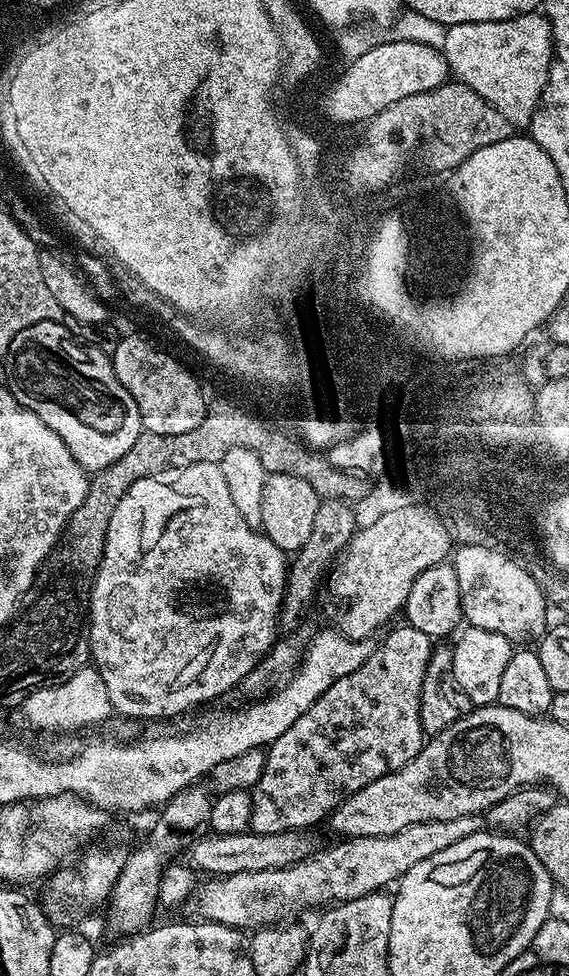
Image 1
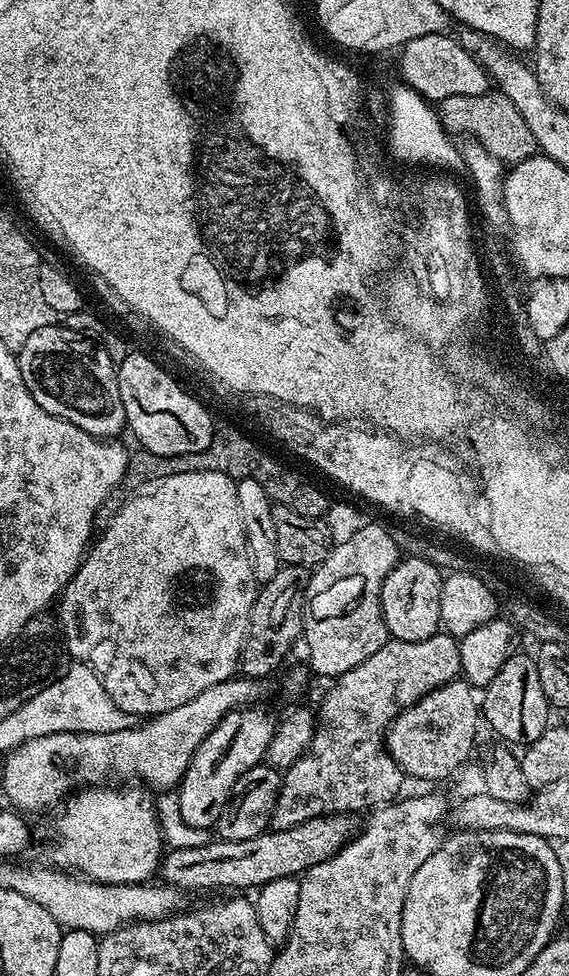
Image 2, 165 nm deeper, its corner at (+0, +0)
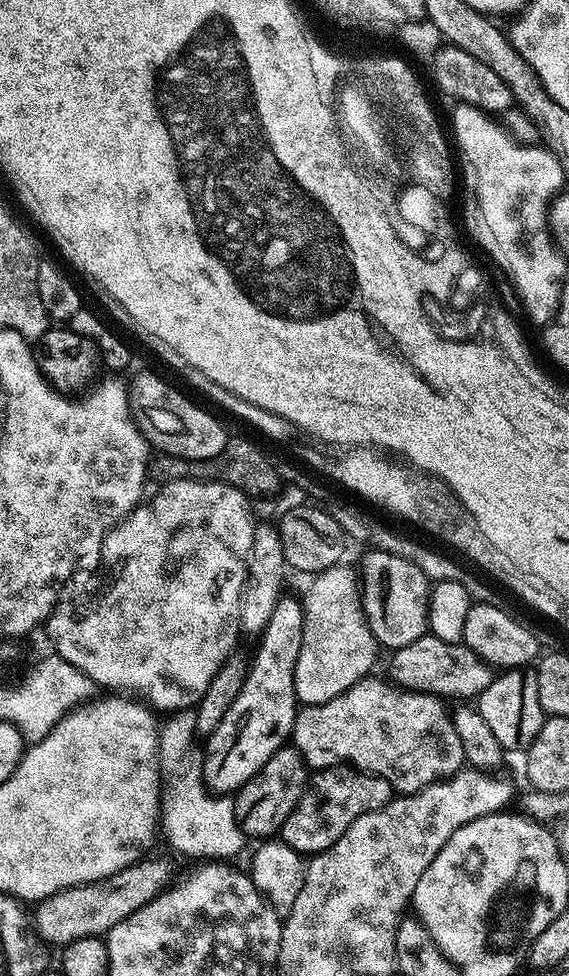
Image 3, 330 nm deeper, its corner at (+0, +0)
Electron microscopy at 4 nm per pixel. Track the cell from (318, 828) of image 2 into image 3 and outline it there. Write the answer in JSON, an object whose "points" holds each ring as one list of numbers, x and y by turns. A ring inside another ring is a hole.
{"points":[[141,858,118,874,102,878,98,882,79,884,48,896,35,905,36,913,30,920,36,923,36,932,48,944,63,946,78,942,78,938,103,937,118,926,130,914,142,910,158,893,169,887,168,864,164,860]]}

